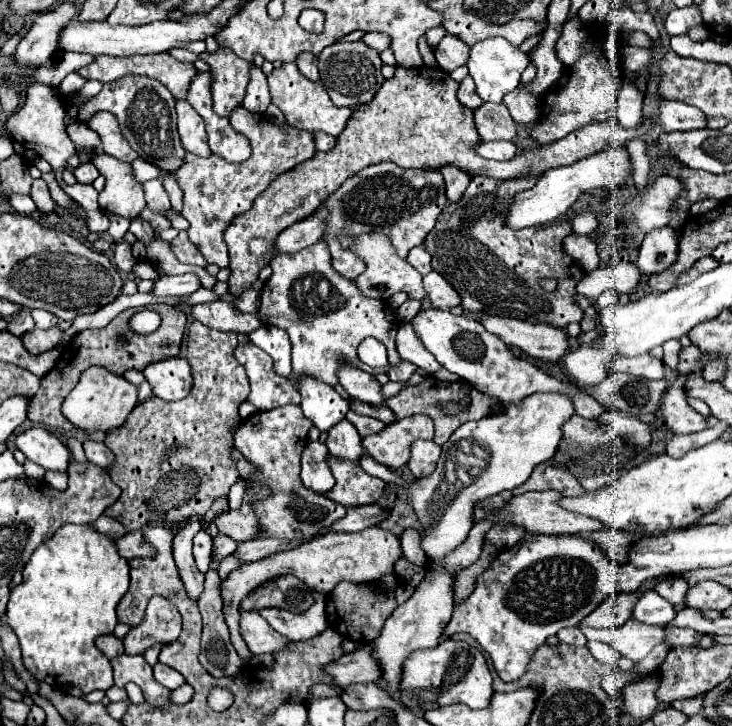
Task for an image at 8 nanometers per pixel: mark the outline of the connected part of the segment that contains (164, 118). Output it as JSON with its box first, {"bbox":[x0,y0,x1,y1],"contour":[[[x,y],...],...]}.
{"bbox":[76,76,184,172],"contour":[[[124,76],[114,82],[104,84],[102,92],[82,104],[76,104],[78,122],[88,122],[92,114],[106,110],[112,112],[120,120],[122,134],[128,138],[130,146],[138,150],[138,154],[156,164],[162,172],[176,172],[184,160],[184,148],[180,144],[180,136],[176,130],[176,112],[174,112],[174,98],[170,90],[148,76]]]}

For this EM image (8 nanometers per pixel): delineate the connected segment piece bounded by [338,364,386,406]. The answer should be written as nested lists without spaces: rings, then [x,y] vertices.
[[[340,366],[338,370],[338,378],[340,384],[344,386],[344,390],[350,394],[350,398],[374,404],[374,406],[384,406],[386,404],[386,396],[382,394],[382,386],[376,382],[374,376],[354,368],[354,366]]]

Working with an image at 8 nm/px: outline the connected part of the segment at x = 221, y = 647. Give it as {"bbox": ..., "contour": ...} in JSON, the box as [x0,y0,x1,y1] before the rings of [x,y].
{"bbox":[198,568,244,678],"contour":[[[208,568],[206,572],[206,584],[204,584],[204,592],[198,600],[198,608],[204,620],[204,632],[202,632],[202,652],[200,652],[200,664],[214,676],[214,678],[224,678],[224,676],[236,676],[240,674],[240,670],[244,668],[242,658],[236,654],[232,642],[230,642],[230,634],[228,634],[228,626],[224,622],[224,614],[222,614],[222,598],[220,598],[220,576],[216,568]]]}

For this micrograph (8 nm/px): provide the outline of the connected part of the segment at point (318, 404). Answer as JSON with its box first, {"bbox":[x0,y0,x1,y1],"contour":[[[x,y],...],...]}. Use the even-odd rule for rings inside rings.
{"bbox":[296,376,350,432],"contour":[[[300,376],[296,388],[302,394],[300,406],[304,410],[304,416],[312,420],[320,432],[328,432],[350,410],[348,400],[344,400],[332,386],[324,382],[318,382],[308,376]]]}

